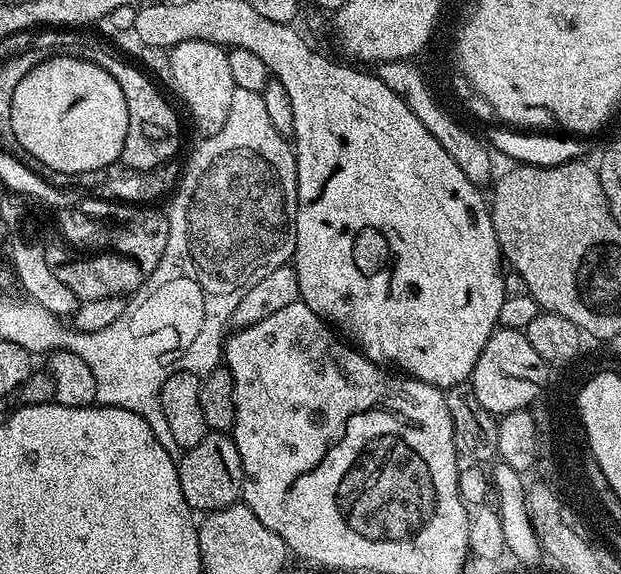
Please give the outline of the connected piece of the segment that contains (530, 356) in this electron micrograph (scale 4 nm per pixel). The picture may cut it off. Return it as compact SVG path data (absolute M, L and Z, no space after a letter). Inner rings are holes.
M498 327L491 334L487 346L483 346L483 354L479 354L475 362L471 383L475 398L479 398L483 408L500 418L508 412L529 408L532 400L540 394L541 387L548 382L549 372L543 358L539 358L531 342L527 342L524 332Z

